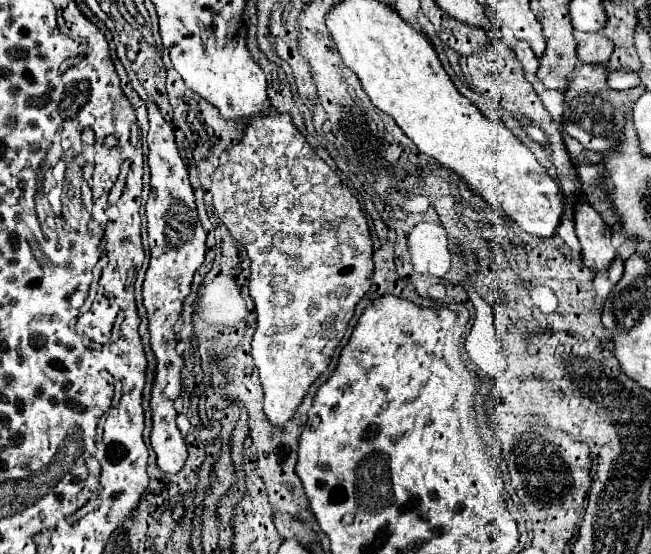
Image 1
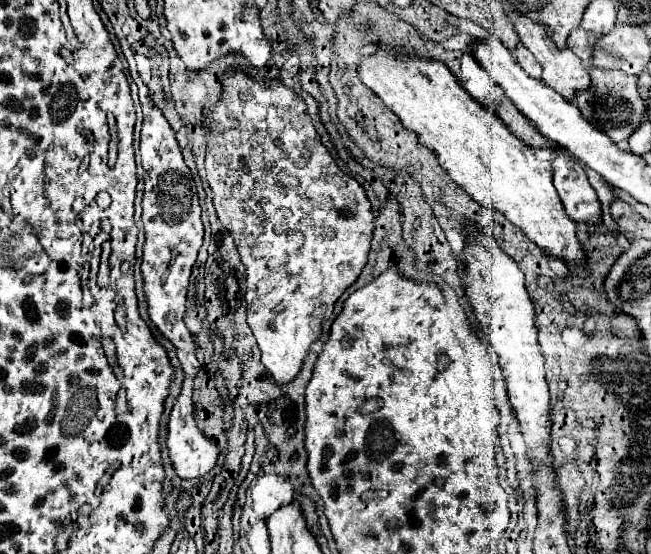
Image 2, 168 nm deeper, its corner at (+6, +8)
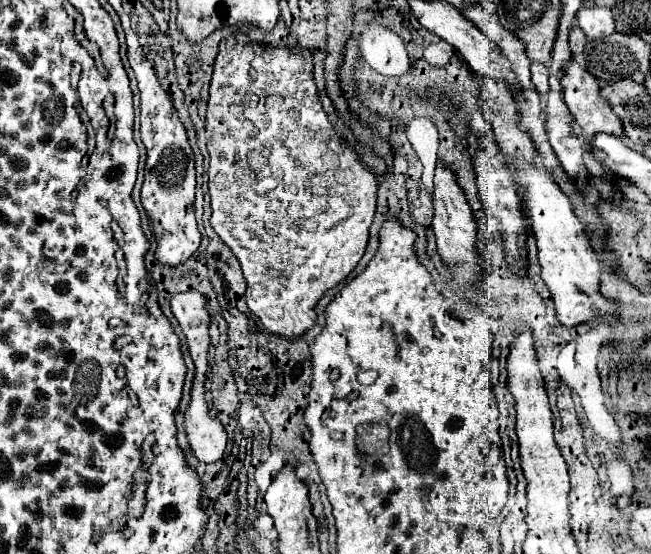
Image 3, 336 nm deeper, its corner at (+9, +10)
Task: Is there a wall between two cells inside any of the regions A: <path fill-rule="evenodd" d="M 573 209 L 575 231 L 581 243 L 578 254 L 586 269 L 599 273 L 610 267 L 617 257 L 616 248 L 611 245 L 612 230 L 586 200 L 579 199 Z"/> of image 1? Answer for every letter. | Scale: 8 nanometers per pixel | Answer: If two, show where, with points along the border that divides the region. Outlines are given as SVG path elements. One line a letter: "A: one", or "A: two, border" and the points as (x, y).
A: one

